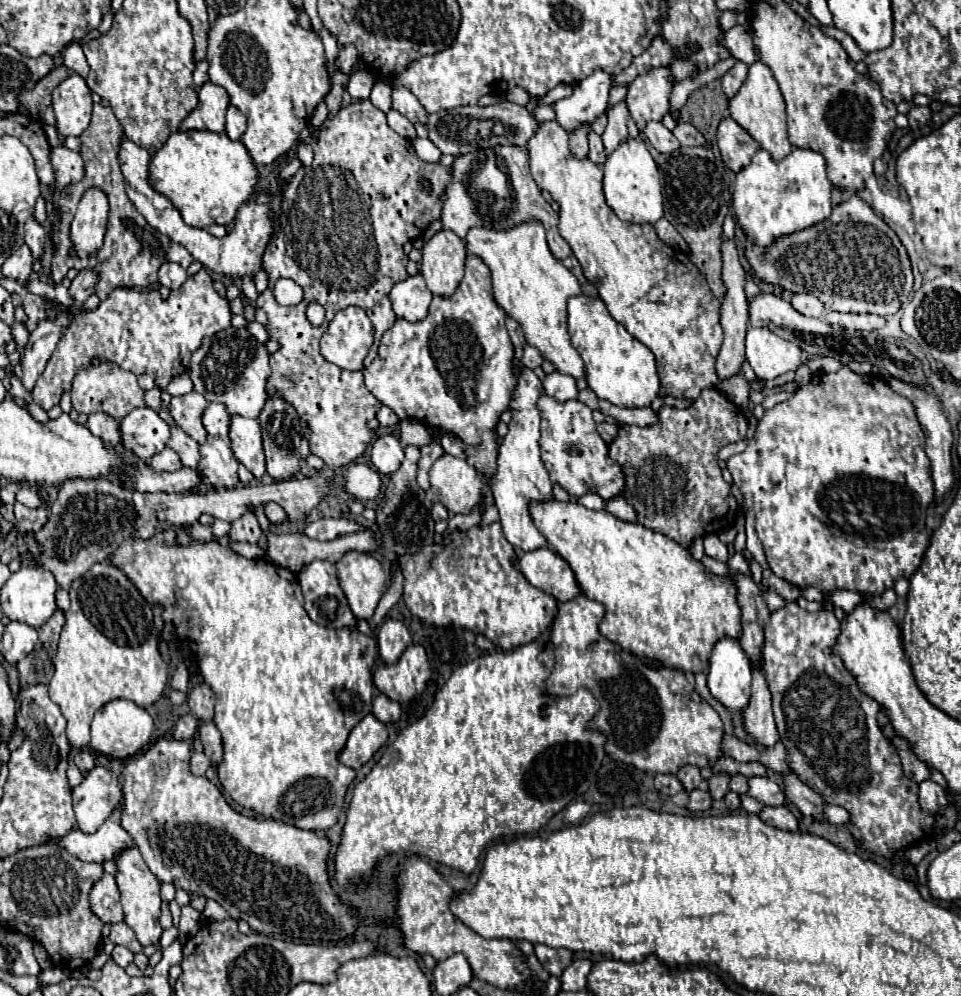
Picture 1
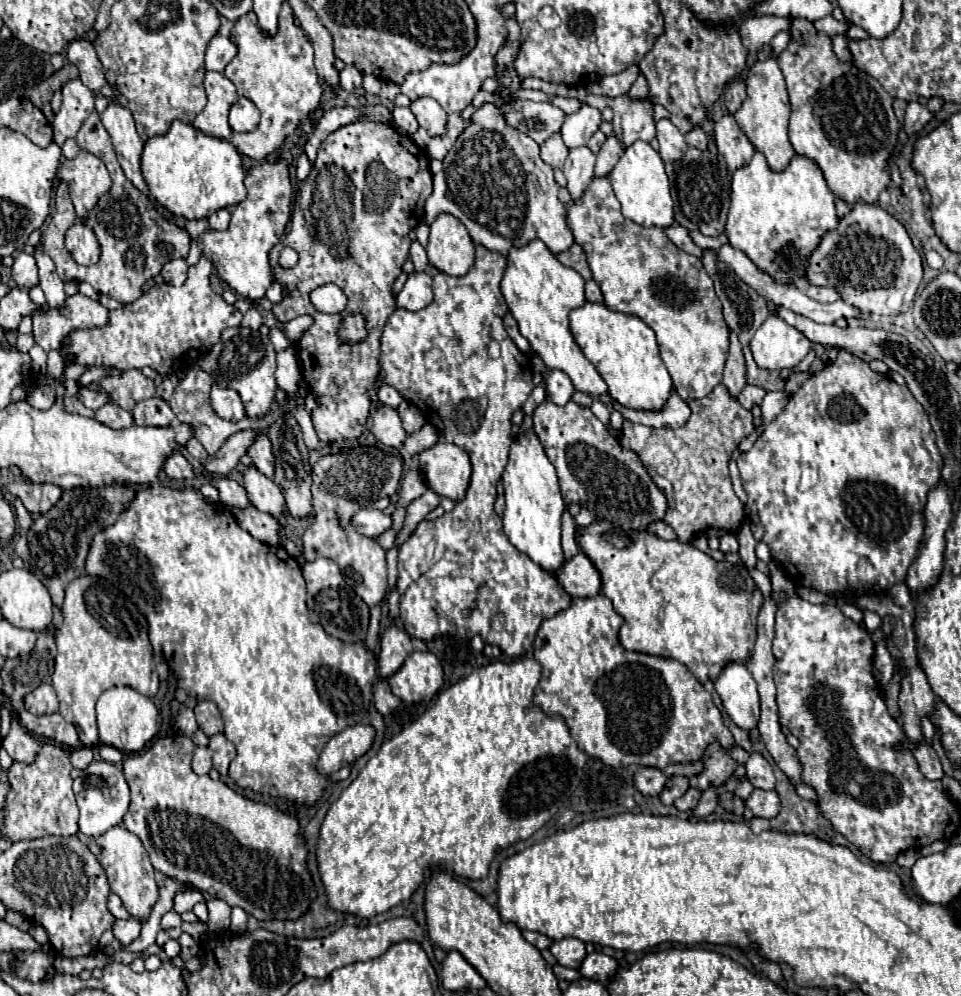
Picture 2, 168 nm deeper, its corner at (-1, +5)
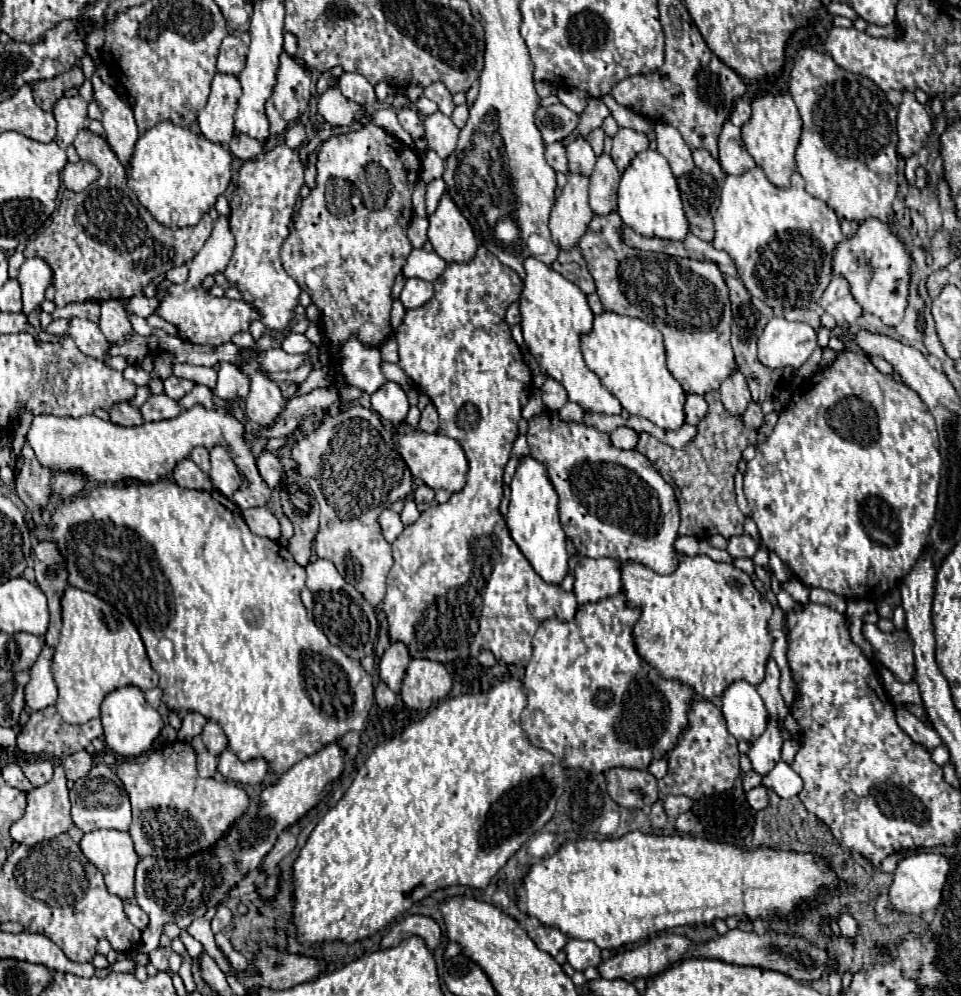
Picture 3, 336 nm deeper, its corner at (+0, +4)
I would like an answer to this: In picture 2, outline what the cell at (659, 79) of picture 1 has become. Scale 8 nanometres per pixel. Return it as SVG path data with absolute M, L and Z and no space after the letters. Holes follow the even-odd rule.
M547 84L549 96L569 96L579 98L599 110L603 106L611 106L613 110L613 134L623 144L623 148L631 146L637 140L651 142L655 138L655 120L651 116L651 102L645 100L629 100L627 96L617 98L603 98L603 96L591 96L583 88L571 88L565 84Z

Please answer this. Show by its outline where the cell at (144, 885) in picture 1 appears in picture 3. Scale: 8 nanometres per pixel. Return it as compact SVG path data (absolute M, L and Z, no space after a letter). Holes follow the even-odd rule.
M98 829L94 833L86 833L80 841L82 853L88 857L88 861L104 875L106 887L112 895L118 895L120 899L136 899L136 887L134 887L134 871L140 861L140 857L134 851L134 843L126 831L108 831Z

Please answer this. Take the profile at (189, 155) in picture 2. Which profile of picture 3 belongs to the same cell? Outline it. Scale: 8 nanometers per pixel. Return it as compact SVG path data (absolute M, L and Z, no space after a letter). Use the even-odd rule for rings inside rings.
M162 121L138 139L128 175L130 189L156 221L166 227L196 225L232 181L232 153L192 129Z

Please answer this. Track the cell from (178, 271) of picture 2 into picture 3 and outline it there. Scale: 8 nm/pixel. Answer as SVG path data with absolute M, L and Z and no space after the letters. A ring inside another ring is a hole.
M182 265L182 267L174 267L166 273L166 279L172 281L172 283L184 283L188 279L188 265Z

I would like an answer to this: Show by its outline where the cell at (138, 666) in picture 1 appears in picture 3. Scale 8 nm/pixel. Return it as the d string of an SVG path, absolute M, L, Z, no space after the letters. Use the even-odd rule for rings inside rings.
M68 587L62 597L62 631L54 651L52 673L58 687L56 709L66 723L80 725L100 715L102 699L126 685L142 691L156 687L156 673L150 667L144 643L134 623L94 593Z

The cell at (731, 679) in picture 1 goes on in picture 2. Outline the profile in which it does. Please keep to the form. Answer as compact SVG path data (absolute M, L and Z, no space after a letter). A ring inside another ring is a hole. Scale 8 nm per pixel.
M729 664L715 680L715 690L727 716L743 730L753 730L759 722L761 706L757 684L745 664Z

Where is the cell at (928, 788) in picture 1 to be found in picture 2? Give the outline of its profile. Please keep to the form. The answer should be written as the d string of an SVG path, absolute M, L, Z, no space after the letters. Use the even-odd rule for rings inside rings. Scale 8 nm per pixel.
M921 738L913 750L915 760L921 768L921 772L929 778L929 780L941 780L943 778L943 768L941 768L941 760L935 754L933 746L925 742L925 738Z

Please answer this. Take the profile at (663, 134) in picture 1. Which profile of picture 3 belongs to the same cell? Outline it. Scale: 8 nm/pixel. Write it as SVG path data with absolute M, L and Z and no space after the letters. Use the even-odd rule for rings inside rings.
M658 121L656 123L656 141L658 141L658 153L666 157L670 163L670 169L676 177L682 173L688 173L694 167L690 147L682 141L682 135L676 127Z

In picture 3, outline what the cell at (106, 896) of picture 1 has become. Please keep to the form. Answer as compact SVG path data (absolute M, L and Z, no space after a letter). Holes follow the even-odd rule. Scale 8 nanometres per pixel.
M126 901L126 903L124 903L124 913L126 913L126 917L130 919L132 925L136 925L138 929L146 929L146 925L148 925L148 915L146 915L136 903Z

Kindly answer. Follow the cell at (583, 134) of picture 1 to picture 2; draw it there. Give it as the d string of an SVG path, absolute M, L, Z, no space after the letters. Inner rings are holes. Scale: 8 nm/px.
M581 146L569 150L567 162L563 166L563 174L567 178L567 190L573 200L579 200L587 186L593 180L593 166L595 166L595 154Z

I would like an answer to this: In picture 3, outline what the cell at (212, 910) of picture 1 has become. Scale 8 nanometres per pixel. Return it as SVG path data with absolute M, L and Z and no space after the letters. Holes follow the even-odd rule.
M218 905L218 907L216 907L216 915L214 915L214 919L212 919L212 931L214 931L214 933L224 931L224 929L230 925L230 921L232 921L230 909L228 909L226 905Z

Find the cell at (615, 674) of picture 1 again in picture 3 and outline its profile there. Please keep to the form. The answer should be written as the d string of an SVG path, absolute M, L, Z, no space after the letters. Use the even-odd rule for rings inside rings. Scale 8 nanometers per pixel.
M622 593L606 597L602 601L596 603L586 603L580 605L576 611L576 617L572 621L560 621L560 619L546 619L540 623L532 647L534 647L534 655L526 667L526 677L524 677L524 685L526 685L526 697L528 697L528 705L522 711L522 729L526 731L528 739L532 745L546 749L558 757L562 757L562 765L564 767L572 767L572 769L586 769L592 773L606 773L612 767L630 767L630 769L648 769L648 765L654 759L664 759L680 741L682 733L688 727L688 713L690 707L694 703L694 689L682 681L676 679L664 679L652 665L648 665L646 661L642 661L642 657L638 657L636 649L634 649L634 639L632 639L632 627L638 621L640 613L638 609L630 609L624 603Z

